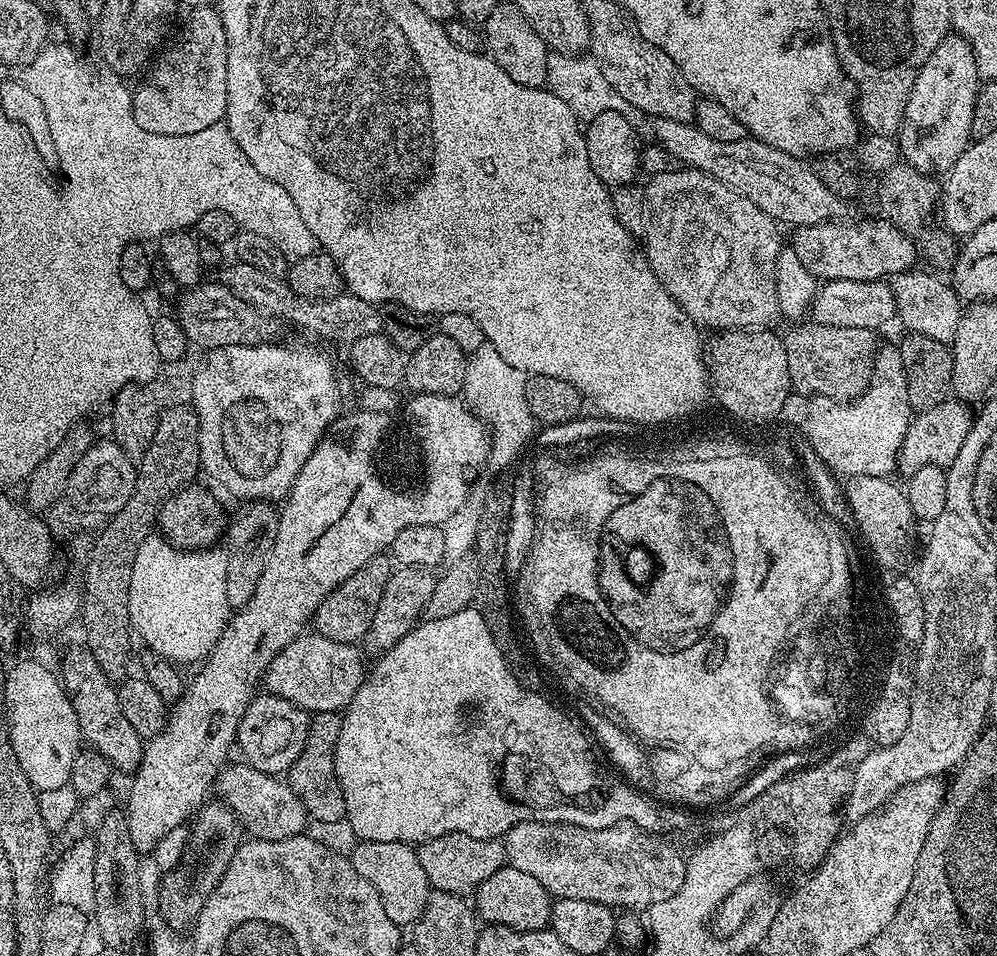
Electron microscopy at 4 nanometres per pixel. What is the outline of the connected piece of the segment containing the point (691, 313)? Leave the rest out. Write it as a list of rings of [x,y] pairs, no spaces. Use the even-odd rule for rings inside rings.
[[[676,166],[669,171],[651,177],[647,182],[649,184],[645,183],[643,185],[646,230],[642,237],[642,247],[644,256],[650,262],[650,270],[654,270],[658,282],[662,282],[662,286],[666,286],[670,298],[674,298],[674,302],[678,302],[678,306],[682,306],[682,310],[686,310],[686,314],[696,325],[703,326],[705,329],[707,329],[706,327],[716,328],[712,330],[771,329],[773,327],[772,323],[781,319],[780,307],[778,306],[778,290],[774,286],[774,266],[778,262],[778,254],[782,247],[782,241],[780,241],[781,229],[776,221],[770,219],[762,210],[758,210],[758,206],[754,206],[754,202],[750,202],[750,198],[742,198],[742,194],[730,190],[730,186],[722,186],[722,182],[718,182],[718,178],[710,178],[710,174],[699,172],[696,168]]]

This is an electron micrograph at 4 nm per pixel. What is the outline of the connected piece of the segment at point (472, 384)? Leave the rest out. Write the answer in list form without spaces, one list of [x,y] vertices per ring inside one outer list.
[[[485,342],[481,348],[468,356],[466,378],[462,389],[462,399],[471,408],[473,414],[488,425],[490,433],[489,461],[504,464],[510,458],[516,460],[523,450],[524,443],[532,436],[534,421],[530,406],[526,402],[526,376],[519,372],[498,350]]]

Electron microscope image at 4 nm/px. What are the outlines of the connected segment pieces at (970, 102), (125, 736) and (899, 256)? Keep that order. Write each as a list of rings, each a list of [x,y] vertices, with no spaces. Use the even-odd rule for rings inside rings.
[[[945,36],[934,54],[926,58],[922,70],[918,70],[914,90],[910,90],[910,102],[906,102],[906,114],[898,133],[903,163],[929,174],[947,174],[951,170],[973,139],[974,102],[981,83],[974,50],[970,50],[961,36]]]
[[[83,646],[70,649],[60,660],[58,675],[64,685],[64,692],[74,706],[80,735],[86,741],[87,747],[101,752],[117,773],[135,773],[144,757],[145,737],[140,736],[138,730],[130,726],[126,714],[122,714],[117,685],[108,679],[102,666],[94,662],[94,654],[90,654]]]
[[[864,220],[861,224],[829,222],[811,224],[795,229],[796,237],[790,240],[794,254],[798,254],[802,266],[816,276],[817,281],[829,280],[882,280],[909,271],[918,260],[918,249],[911,236],[889,220]]]

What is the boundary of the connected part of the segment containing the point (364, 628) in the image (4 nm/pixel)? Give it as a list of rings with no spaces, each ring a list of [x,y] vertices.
[[[381,554],[370,558],[370,562],[362,566],[362,570],[350,574],[350,578],[339,584],[318,606],[314,617],[314,631],[334,642],[356,644],[363,641],[364,635],[370,630],[370,622],[374,622],[374,610],[378,610],[382,590],[386,590],[386,582],[393,571],[393,561],[387,555]]]

